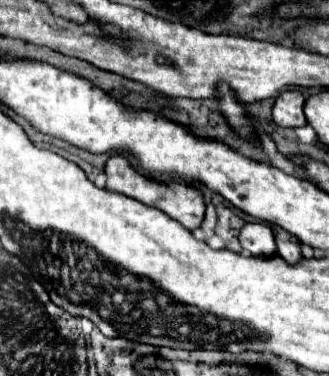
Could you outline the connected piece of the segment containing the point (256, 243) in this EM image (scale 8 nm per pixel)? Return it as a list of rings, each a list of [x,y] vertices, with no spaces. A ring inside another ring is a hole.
[[[247,223],[241,229],[239,241],[247,253],[253,257],[273,257],[275,255],[275,233],[265,223]]]

